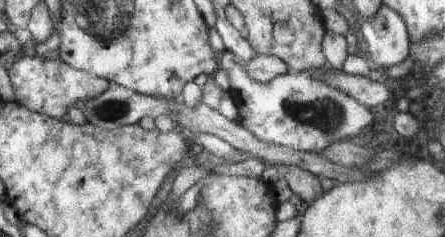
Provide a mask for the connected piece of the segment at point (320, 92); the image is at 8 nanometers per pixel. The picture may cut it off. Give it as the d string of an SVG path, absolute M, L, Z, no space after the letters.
M225 48L221 66L230 80L230 95L239 108L236 122L263 142L321 153L339 141L355 140L364 128L373 126L369 107L325 81L289 71L268 83L260 83L251 78L242 63L235 63L232 56Z

